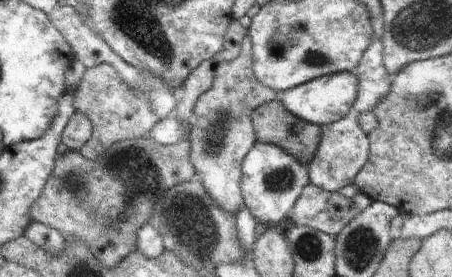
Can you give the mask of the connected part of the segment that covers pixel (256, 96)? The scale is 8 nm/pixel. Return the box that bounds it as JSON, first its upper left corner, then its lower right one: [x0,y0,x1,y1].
[189,34,280,213]

